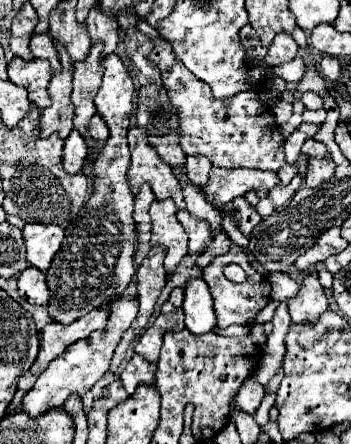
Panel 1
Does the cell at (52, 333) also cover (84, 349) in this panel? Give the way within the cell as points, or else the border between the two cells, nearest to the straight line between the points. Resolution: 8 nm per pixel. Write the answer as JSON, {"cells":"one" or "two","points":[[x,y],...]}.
{"cells":"two","points":[[43,373],[49,367],[49,364],[65,352],[69,346],[72,346],[79,340],[87,339],[93,332],[105,328],[109,318]]}

